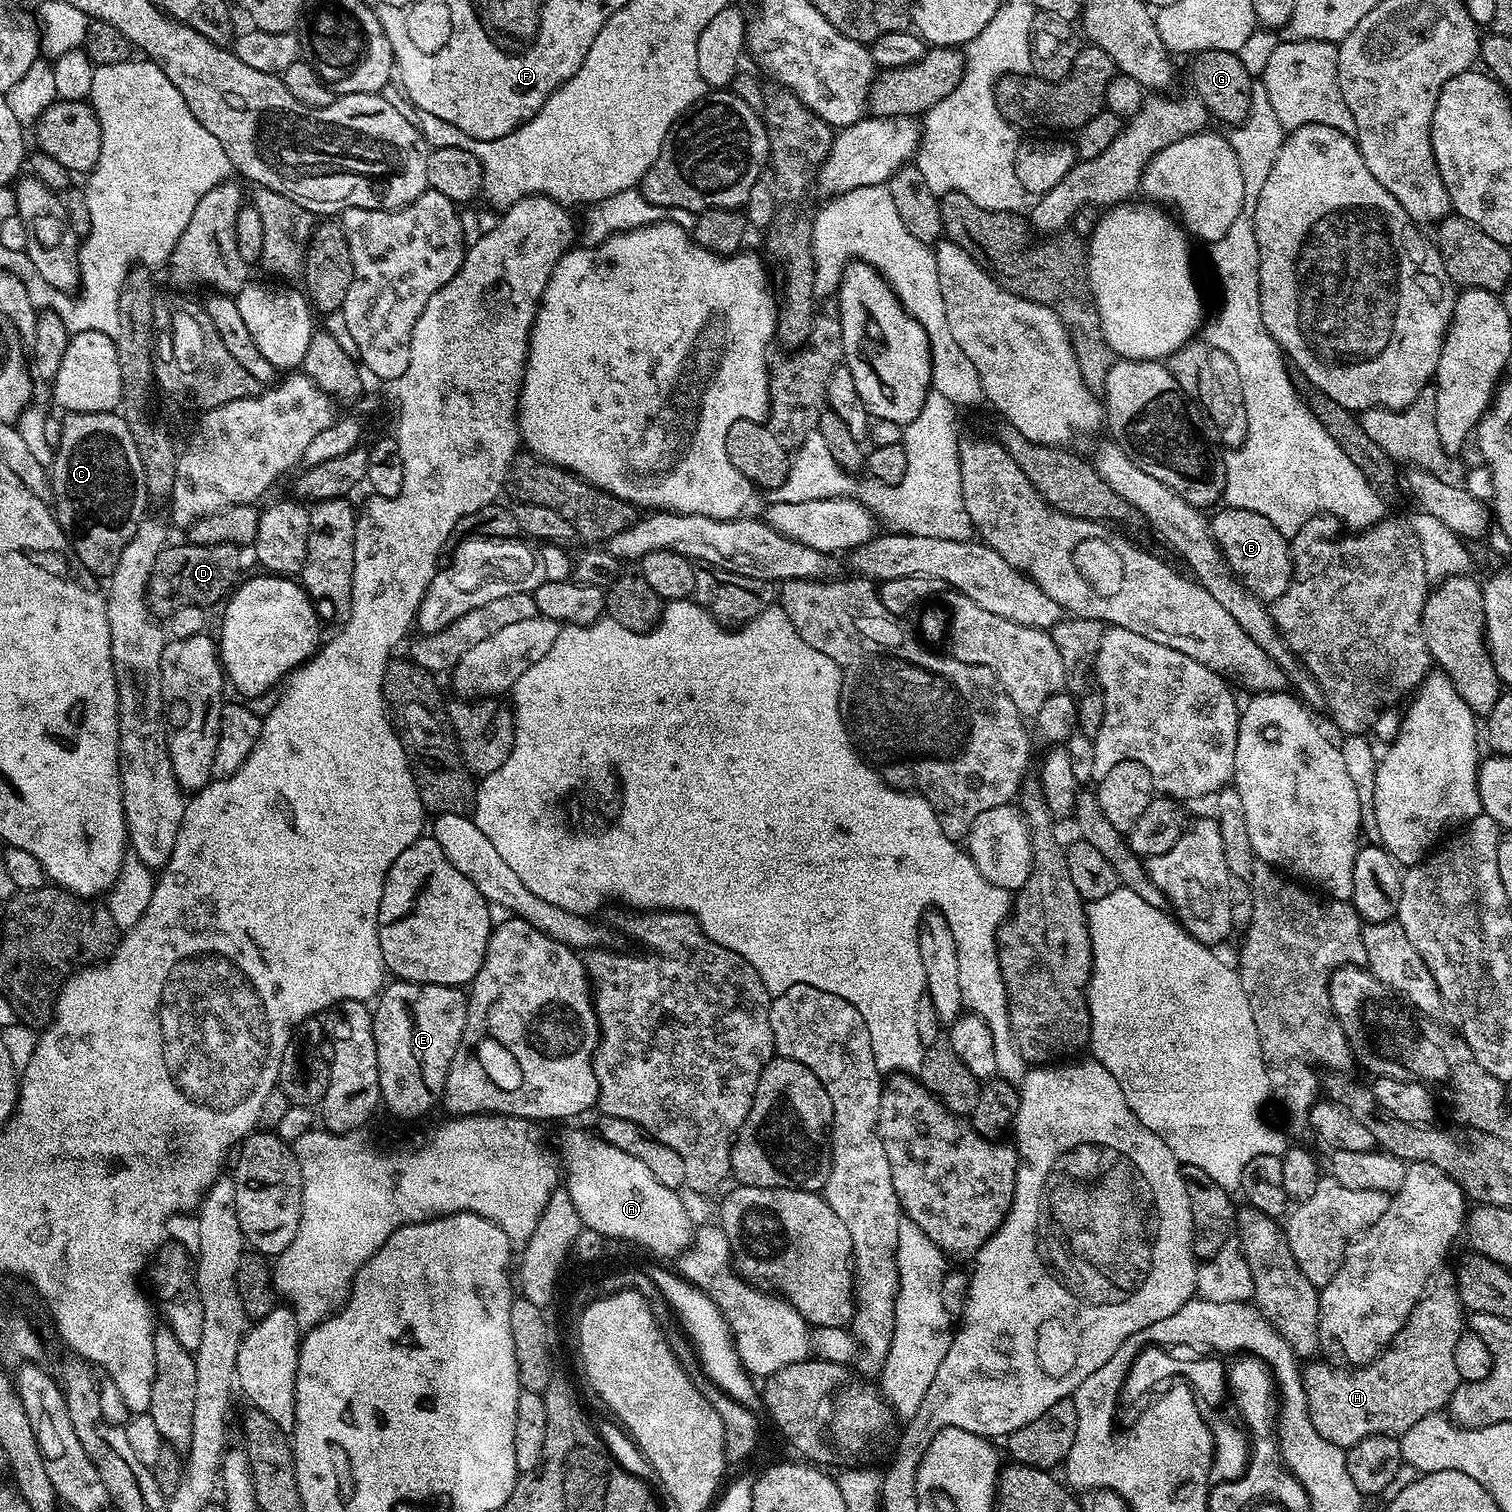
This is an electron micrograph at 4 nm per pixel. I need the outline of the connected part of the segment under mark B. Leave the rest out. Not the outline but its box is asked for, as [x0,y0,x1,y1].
[1211,507,1292,602]

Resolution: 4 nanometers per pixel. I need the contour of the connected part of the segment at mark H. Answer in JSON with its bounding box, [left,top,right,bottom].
[1303,1287,1462,1450]

